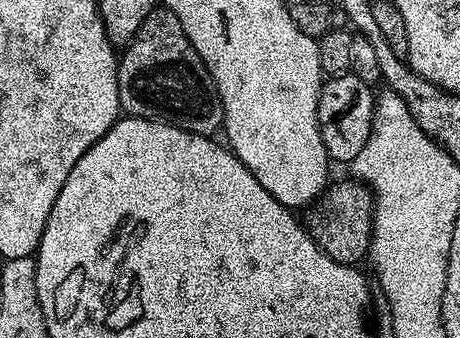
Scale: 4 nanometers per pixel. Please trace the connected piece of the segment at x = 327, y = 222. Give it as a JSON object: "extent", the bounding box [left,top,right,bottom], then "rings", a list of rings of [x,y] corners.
{"extent":[307,178,373,265],"rings":[[[348,178],[349,180],[341,180],[330,183],[326,187],[323,195],[312,205],[309,220],[307,219],[307,227],[309,235],[313,237],[320,248],[327,253],[335,262],[340,264],[360,265],[362,261],[368,257],[369,243],[373,240],[373,193],[369,191],[366,184],[361,183],[356,178]]]}

